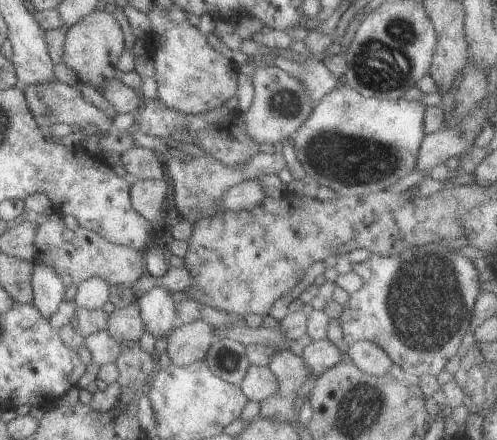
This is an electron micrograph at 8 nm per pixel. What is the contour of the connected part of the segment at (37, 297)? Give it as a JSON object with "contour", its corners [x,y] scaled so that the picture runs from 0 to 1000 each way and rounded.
{"contour":[[[74,586],[64,598],[64,680],[58,691],[66,693],[74,709],[95,727],[125,684],[127,655],[121,632],[111,614],[103,614]]]}

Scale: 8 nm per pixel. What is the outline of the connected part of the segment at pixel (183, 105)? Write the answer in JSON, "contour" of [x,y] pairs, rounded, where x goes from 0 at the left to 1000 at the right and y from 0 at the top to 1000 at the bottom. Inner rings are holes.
{"contour":[[[306,5],[294,27],[300,68],[310,84],[314,118],[308,182],[314,186],[314,223],[344,250],[370,261],[394,261],[449,239],[475,211],[477,157],[445,120],[416,102],[412,80],[374,45],[374,27],[348,7],[326,20]]]}

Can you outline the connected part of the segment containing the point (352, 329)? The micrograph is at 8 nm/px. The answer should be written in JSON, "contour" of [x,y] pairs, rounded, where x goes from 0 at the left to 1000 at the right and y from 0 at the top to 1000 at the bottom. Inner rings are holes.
{"contour":[[[895,548],[859,552],[857,557],[843,557],[809,568],[801,580],[781,584],[744,575],[726,595],[708,598],[706,616],[726,632],[728,648],[722,659],[702,670],[700,686],[694,689],[694,695],[676,723],[688,750],[690,777],[706,786],[718,775],[742,775],[755,786],[767,789],[767,795],[783,807],[789,827],[797,827],[815,845],[819,861],[833,866],[849,850],[879,852],[893,836],[895,823],[920,805],[918,800],[920,791],[924,791],[924,782],[928,782],[928,768],[944,752],[950,691],[954,689],[956,675],[968,664],[964,657],[964,641],[960,641],[960,614],[952,607],[950,595],[936,582],[928,582],[926,577],[920,580],[915,568],[901,566],[897,559],[899,550]]]}

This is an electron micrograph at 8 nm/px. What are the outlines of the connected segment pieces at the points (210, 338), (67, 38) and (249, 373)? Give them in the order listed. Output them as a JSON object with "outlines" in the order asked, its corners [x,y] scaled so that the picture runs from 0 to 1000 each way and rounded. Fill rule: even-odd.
{"outlines":[[[[390,727],[378,734],[368,734],[344,748],[334,766],[332,805],[344,823],[358,834],[370,834],[386,823],[410,814],[421,784],[433,773],[429,743],[406,727]]],[[[183,25],[159,50],[137,61],[129,73],[123,141],[153,173],[147,198],[159,202],[173,186],[189,195],[191,205],[201,211],[203,200],[199,195],[237,168],[233,141],[249,116],[247,105],[252,100],[247,98],[243,64],[221,25]]],[[[509,830],[495,841],[481,873],[495,909],[525,914],[555,889],[559,868],[533,830]]]]}

